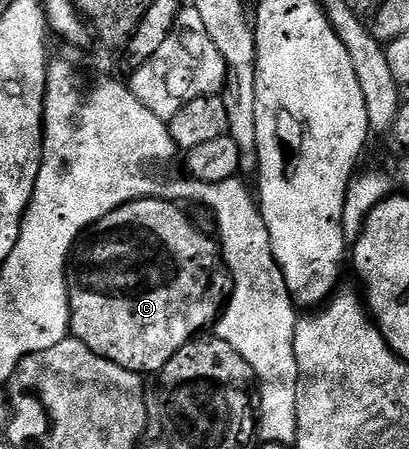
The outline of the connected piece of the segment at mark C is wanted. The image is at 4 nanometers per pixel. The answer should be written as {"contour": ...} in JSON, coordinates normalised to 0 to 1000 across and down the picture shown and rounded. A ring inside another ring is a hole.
{"contour":[[[325,443],[315,452],[303,452],[291,465],[262,474],[240,497],[227,499],[208,517],[203,530],[181,548],[178,566],[169,570],[169,592],[164,597],[164,619],[169,626],[169,735],[176,753],[203,759],[222,786],[242,786],[262,804],[281,804],[281,813],[301,813],[301,822],[357,831],[374,826],[389,831],[457,768],[489,748],[499,728],[518,731],[528,722],[565,648],[565,615],[560,597],[550,590],[550,577],[540,568],[540,543],[518,521],[499,523],[457,481],[443,470],[445,463],[430,450],[411,443]]]}

